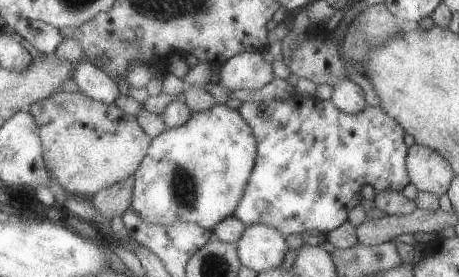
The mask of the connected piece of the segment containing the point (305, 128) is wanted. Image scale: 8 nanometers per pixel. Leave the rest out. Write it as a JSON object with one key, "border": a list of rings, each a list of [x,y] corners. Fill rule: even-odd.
{"border":[[[293,92],[291,95],[283,99],[272,99],[263,101],[242,101],[236,109],[239,115],[245,120],[245,123],[251,128],[252,134],[256,139],[256,156],[254,159],[254,166],[251,170],[248,182],[245,184],[242,196],[240,197],[237,207],[234,209],[235,217],[238,217],[246,226],[251,224],[263,224],[274,227],[285,237],[291,233],[293,235],[301,235],[304,231],[319,231],[319,233],[329,233],[335,227],[339,227],[345,223],[349,209],[353,209],[358,204],[361,196],[359,189],[363,185],[371,185],[376,192],[383,192],[389,190],[392,192],[401,192],[403,187],[410,182],[406,170],[406,152],[409,150],[405,147],[403,142],[404,129],[389,115],[381,109],[381,107],[372,107],[366,105],[360,112],[356,114],[348,114],[340,109],[337,109],[331,100],[318,100],[315,96],[308,96],[302,92]]]}

